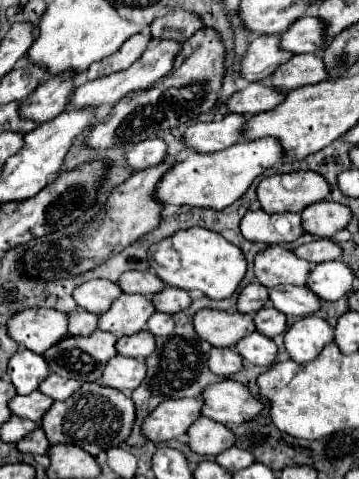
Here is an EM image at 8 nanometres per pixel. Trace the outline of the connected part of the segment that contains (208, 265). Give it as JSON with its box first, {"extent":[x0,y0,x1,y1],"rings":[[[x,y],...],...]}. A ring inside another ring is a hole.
{"extent":[148,227,246,299],"rings":[[[190,227],[184,231],[174,233],[172,237],[152,245],[148,251],[150,269],[162,277],[164,283],[178,289],[200,289],[210,299],[228,299],[238,289],[240,281],[246,275],[246,257],[238,245],[226,241],[220,233],[204,229],[204,227]]]}

